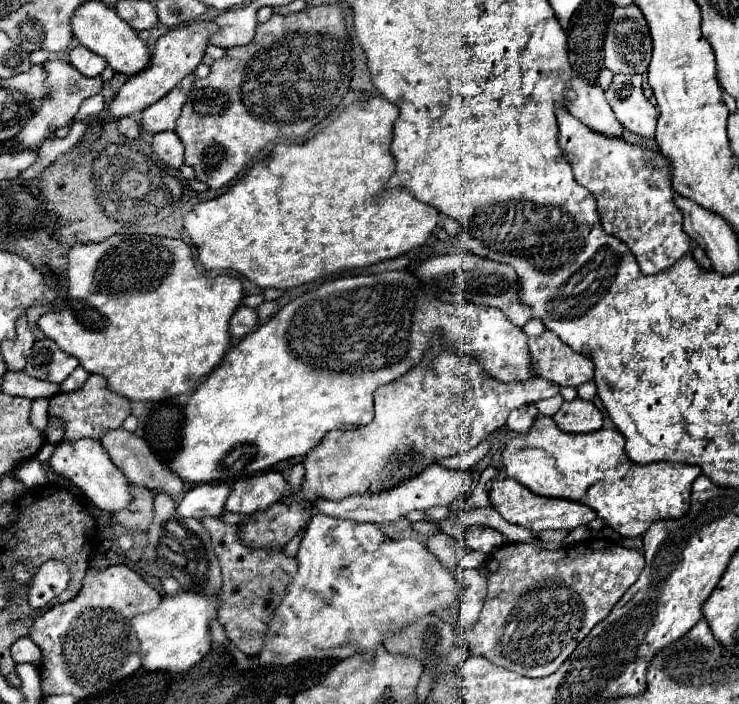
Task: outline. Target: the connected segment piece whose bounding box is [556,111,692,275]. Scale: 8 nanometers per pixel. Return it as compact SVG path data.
M558 111L558 125L560 125L560 149L564 151L568 163L572 165L574 179L586 187L598 201L598 213L602 217L602 227L606 233L618 237L624 241L634 257L638 259L640 269L646 275L660 273L668 267L672 267L680 257L688 255L690 249L690 237L682 231L682 213L676 209L672 201L672 179L668 173L668 161L664 155L654 155L648 149L634 147L624 139L612 139L604 137L600 133L590 131L584 127L576 117L572 117L568 111Z

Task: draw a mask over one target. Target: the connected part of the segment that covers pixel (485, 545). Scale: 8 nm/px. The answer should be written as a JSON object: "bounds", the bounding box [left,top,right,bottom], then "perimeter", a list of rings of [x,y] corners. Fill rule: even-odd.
{"bounds":[470,527,510,555],"perimeter":[[[472,527],[472,529],[470,529],[470,539],[472,539],[472,541],[480,541],[480,545],[476,545],[476,547],[472,545],[472,549],[480,549],[480,551],[486,553],[486,555],[490,555],[490,553],[494,553],[498,547],[510,543],[508,537],[504,537],[502,533],[494,531],[494,529],[490,529],[490,527]],[[476,531],[484,531],[484,535],[482,535],[482,533],[478,535]]]}

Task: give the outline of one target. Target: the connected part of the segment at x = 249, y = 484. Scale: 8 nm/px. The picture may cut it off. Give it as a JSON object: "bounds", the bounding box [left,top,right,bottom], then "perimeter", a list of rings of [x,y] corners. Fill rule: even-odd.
{"bounds":[226,471,286,515],"perimeter":[[[276,471],[238,479],[232,485],[230,497],[226,501],[226,511],[244,513],[244,515],[254,511],[264,511],[274,501],[282,499],[284,487],[286,487],[286,481]]]}

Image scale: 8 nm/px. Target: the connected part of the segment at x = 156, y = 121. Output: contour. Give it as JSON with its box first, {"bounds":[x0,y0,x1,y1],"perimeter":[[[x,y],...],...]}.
{"bounds":[142,73,194,135],"perimeter":[[[190,73],[184,81],[180,81],[176,89],[172,89],[168,95],[164,95],[160,103],[154,103],[152,107],[148,107],[148,111],[142,111],[142,129],[152,135],[162,131],[174,131],[176,119],[180,117],[182,105],[186,103],[186,95],[192,83],[194,83],[194,73]]]}

